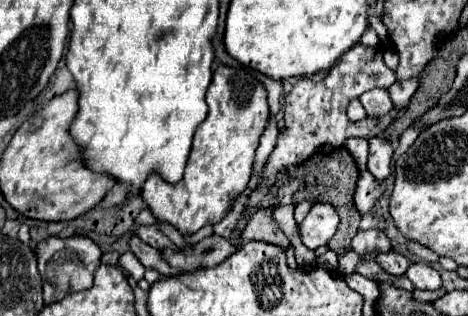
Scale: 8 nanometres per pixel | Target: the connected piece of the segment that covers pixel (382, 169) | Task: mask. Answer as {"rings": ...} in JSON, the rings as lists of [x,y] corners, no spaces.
{"rings":[[[372,137],[370,139],[370,153],[368,153],[368,171],[374,175],[376,181],[384,181],[390,177],[390,161],[392,161],[394,147],[382,139]]]}

